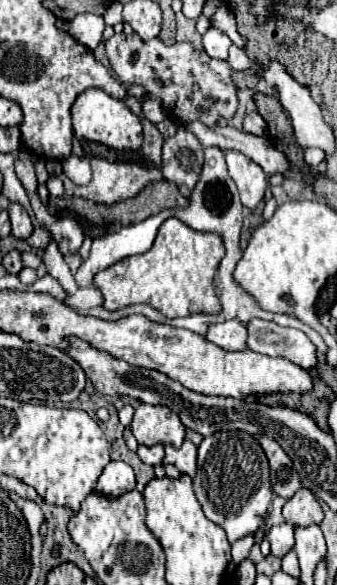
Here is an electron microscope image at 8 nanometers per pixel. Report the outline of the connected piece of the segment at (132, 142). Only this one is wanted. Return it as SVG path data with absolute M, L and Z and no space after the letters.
M100 88L84 90L76 98L76 102L72 104L72 126L78 138L100 142L114 150L138 150L142 146L140 118L128 110L126 102L112 98L110 94L102 92Z

